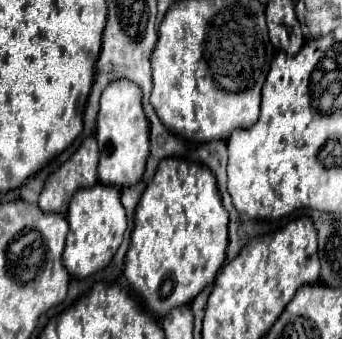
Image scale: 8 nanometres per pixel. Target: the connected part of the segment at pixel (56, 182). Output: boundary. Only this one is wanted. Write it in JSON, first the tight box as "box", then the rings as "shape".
{"box":[39,134,99,214],"shape":[[[91,134],[83,140],[81,148],[45,180],[39,196],[39,208],[43,212],[65,214],[75,190],[97,184],[97,162],[99,150],[95,136]]]}

